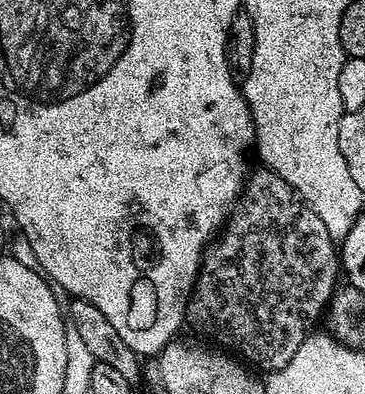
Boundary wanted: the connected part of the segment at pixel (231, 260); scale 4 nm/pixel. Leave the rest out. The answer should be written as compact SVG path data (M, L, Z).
M258 170L250 172L249 178L243 185L243 193L235 200L235 206L231 208L231 213L227 216L227 222L221 234L203 252L203 263L199 267L199 276L195 279L191 300L187 303L185 323L188 328L191 326L193 330L200 331L204 335L200 335L204 340L214 341L220 348L234 353L240 360L250 364L252 368L263 373L270 373L281 370L285 365L289 365L289 361L293 361L293 353L297 353L297 349L301 349L309 332L314 328L311 326L314 325L315 318L319 314L321 316L324 314L331 294L334 293L341 279L341 255L337 250L336 240L331 239L329 229L325 229L325 221L321 221L321 217L317 217L317 213L313 213L300 202L291 186L276 171Z

